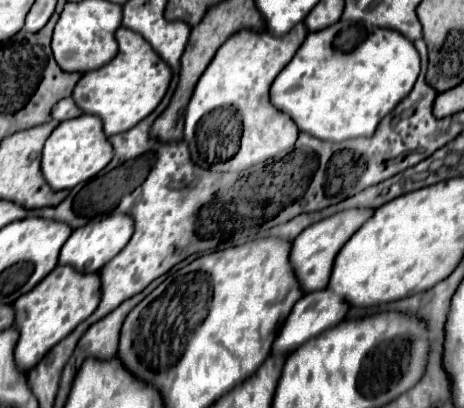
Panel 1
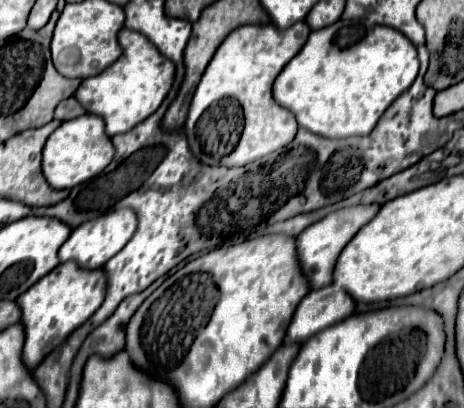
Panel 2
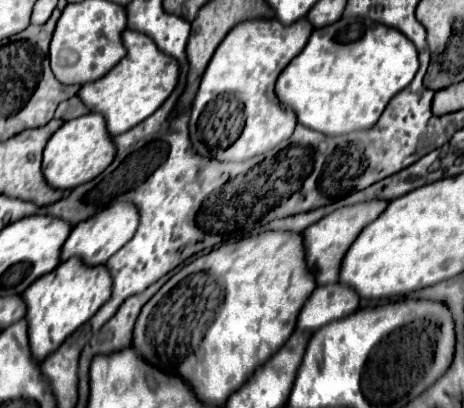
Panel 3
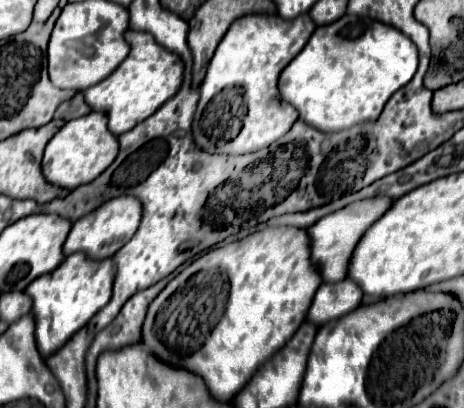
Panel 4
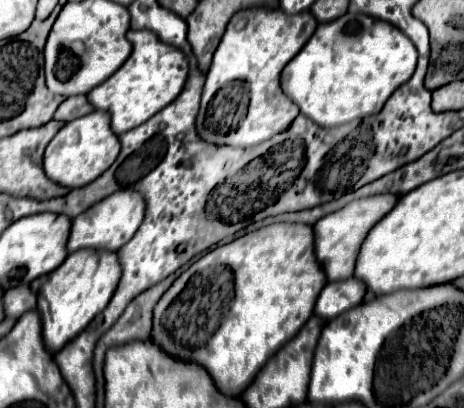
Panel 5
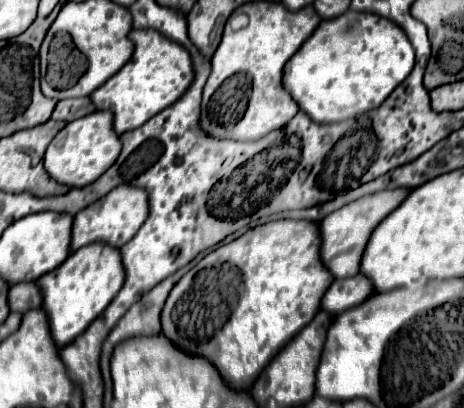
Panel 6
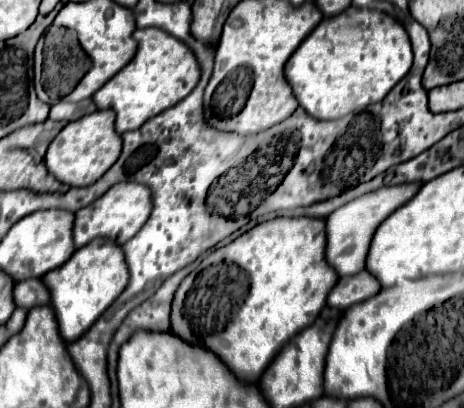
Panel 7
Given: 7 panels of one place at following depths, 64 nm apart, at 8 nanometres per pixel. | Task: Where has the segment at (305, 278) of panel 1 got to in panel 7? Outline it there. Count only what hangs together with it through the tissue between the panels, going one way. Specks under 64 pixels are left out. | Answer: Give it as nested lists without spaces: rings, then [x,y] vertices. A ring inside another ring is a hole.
[[[396,184],[396,186],[384,186],[378,188],[376,192],[364,194],[360,198],[356,198],[354,202],[344,204],[340,210],[332,212],[326,218],[326,234],[328,234],[328,244],[326,244],[326,260],[328,264],[332,264],[332,268],[340,274],[340,276],[352,276],[358,274],[360,270],[366,268],[366,256],[368,256],[368,248],[372,242],[372,236],[376,232],[376,228],[400,206],[404,206],[416,192],[420,190],[420,186],[416,184]]]

